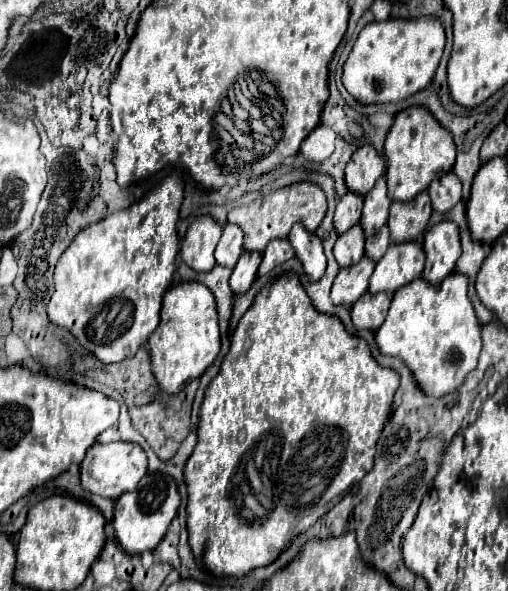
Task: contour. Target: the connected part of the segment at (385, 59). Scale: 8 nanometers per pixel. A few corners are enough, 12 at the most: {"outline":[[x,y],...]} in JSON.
{"outline":[[438,18],[370,22],[342,84],[360,104],[424,90],[446,36]]}

